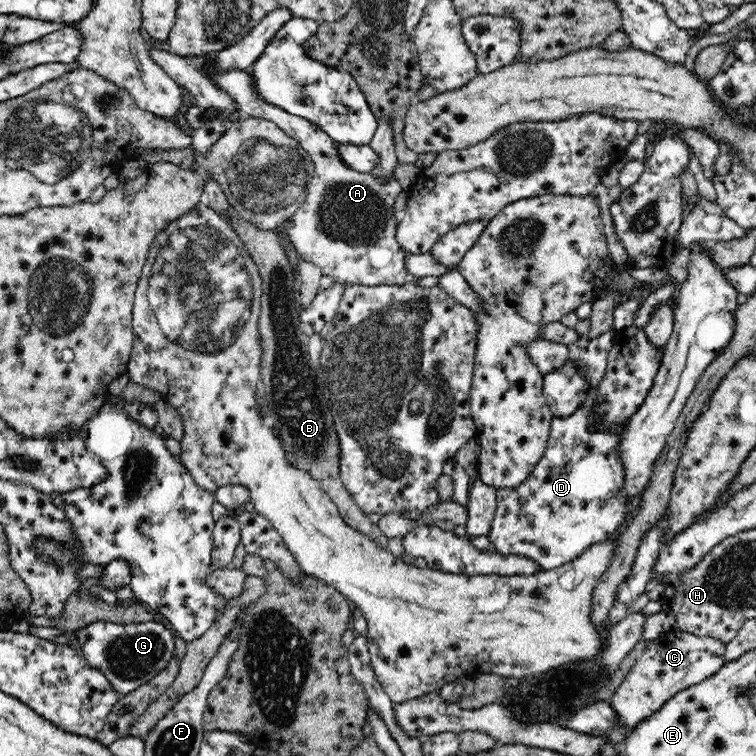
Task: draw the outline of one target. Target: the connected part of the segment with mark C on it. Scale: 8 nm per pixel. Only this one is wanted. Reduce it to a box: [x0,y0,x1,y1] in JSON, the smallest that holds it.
[608,630,725,729]

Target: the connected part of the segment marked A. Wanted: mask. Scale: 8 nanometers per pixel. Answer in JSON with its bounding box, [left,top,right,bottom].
[209,69,420,286]

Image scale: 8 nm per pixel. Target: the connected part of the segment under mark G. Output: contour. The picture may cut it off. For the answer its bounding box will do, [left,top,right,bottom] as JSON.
[72,621,174,695]

